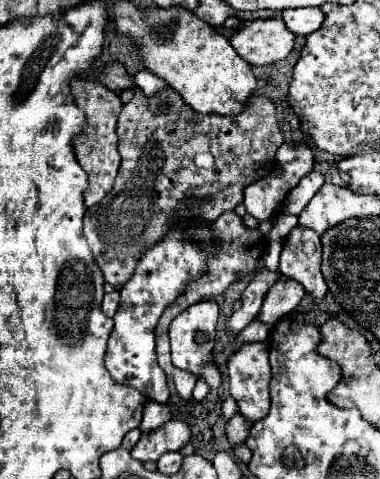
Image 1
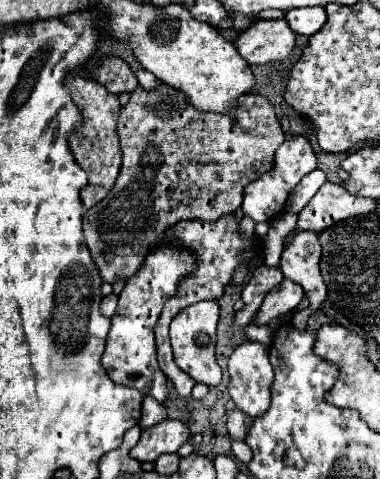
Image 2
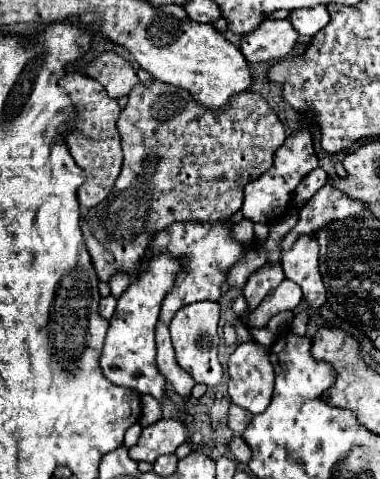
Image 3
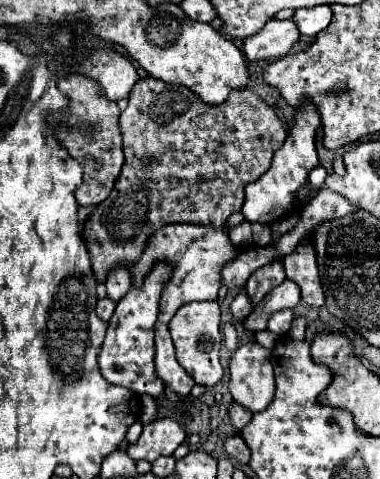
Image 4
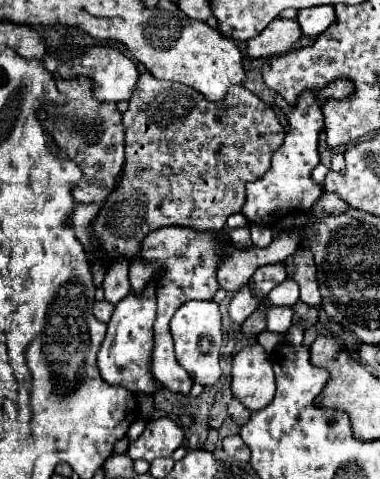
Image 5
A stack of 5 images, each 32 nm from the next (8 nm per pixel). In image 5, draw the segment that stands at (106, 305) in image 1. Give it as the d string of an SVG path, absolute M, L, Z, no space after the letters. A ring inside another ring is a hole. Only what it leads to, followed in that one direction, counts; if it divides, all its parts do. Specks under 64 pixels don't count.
M100 300L100 302L94 304L92 310L94 310L94 316L96 316L98 320L108 322L110 316L112 316L112 312L114 312L114 304L110 304L110 302L106 302L106 300Z

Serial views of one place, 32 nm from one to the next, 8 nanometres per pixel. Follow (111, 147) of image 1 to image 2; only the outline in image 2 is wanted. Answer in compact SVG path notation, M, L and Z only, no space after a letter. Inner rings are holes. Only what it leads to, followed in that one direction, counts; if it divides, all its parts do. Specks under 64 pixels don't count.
M78 74L68 76L66 88L70 90L74 104L82 108L82 116L84 116L84 122L78 126L78 132L70 136L70 148L80 168L86 170L88 174L88 186L80 192L80 196L82 196L82 204L90 208L92 204L100 202L112 190L120 164L122 164L122 154L120 154L118 134L116 134L120 102L118 102L118 96L110 94L102 84L98 84L96 80L86 80Z

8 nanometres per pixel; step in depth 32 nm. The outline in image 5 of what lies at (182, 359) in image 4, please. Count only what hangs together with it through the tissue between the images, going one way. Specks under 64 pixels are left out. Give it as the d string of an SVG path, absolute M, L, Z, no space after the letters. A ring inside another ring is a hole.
M186 302L178 308L174 318L170 320L170 332L176 346L178 364L192 376L196 384L214 386L220 376L220 346L222 346L222 328L220 328L220 310L216 302Z

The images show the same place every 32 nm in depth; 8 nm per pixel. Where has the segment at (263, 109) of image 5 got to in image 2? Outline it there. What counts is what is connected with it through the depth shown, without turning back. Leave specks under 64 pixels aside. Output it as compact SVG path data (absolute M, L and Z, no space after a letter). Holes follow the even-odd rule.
M162 84L152 92L146 92L140 86L132 90L128 104L122 108L118 118L118 136L122 150L122 168L118 172L116 184L100 204L86 210L82 220L86 244L92 252L102 280L108 284L132 278L148 250L176 222L216 222L220 216L234 212L242 204L244 188L272 168L274 152L284 142L284 132L278 124L274 106L264 96L242 96L240 108L236 112L200 112L192 108L182 92L168 84ZM200 154L208 154L210 164L200 164Z

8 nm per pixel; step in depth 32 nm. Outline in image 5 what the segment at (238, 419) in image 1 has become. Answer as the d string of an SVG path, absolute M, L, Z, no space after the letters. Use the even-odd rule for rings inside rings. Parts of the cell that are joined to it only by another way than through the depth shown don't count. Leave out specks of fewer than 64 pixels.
M234 398L234 400L230 402L230 406L228 406L228 414L230 414L230 418L232 418L238 426L242 426L252 412L250 412L246 406L242 406L242 404Z

